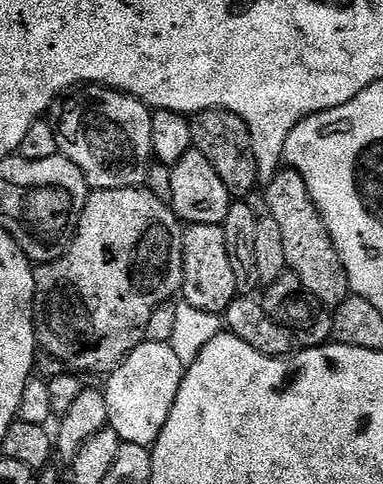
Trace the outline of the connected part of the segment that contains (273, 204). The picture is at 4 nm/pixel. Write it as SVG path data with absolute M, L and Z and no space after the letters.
M280 168L266 183L265 190L267 210L279 229L279 242L283 245L283 258L287 261L286 269L296 274L307 291L324 306L334 308L341 305L349 296L347 273L305 180L293 168Z

